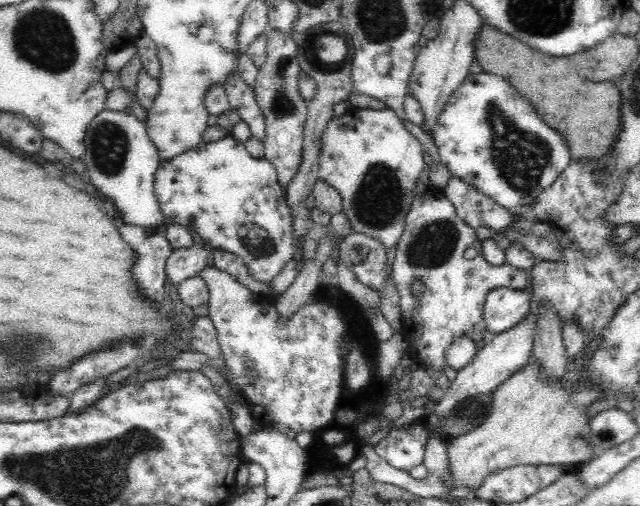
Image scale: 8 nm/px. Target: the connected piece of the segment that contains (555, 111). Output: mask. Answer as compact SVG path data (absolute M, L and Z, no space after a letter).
M482 23L479 32L473 40L473 60L483 68L483 72L502 76L509 84L512 84L551 124L551 128L557 128L571 149L571 158L593 158L603 157L611 148L613 136L619 132L619 89L609 79L593 82L587 78L581 78L571 68L571 58L555 58L553 55L541 54L539 50L525 44L518 38L501 32L498 28Z

